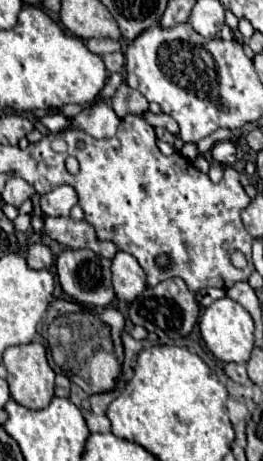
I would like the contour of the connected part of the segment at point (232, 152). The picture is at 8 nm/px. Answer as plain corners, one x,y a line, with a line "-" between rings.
220,141
212,147
212,157
222,165
232,165
236,161
236,145
232,141

